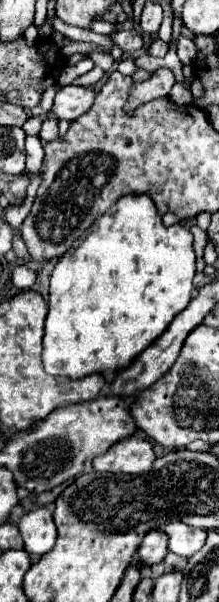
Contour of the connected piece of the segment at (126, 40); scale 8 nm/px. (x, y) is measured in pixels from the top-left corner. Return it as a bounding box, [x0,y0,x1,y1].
[110,30,144,54]

